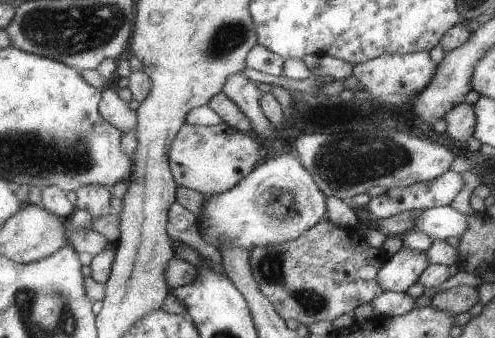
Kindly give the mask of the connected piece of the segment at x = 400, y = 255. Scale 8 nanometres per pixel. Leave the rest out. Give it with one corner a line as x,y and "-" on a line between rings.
401,246
395,255
387,258
379,272
378,284
383,292
406,293
429,266
426,253

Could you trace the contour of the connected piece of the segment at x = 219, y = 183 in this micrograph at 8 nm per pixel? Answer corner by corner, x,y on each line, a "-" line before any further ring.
186,123
175,138
170,149
170,168
178,187
186,187
213,196
231,191
242,183
255,170
255,164
261,158
261,147
254,134
233,128
228,123
219,125
191,125

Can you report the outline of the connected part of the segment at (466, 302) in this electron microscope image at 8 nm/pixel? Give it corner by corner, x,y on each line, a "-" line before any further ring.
464,285
439,292
432,298
431,306
455,316
467,313
475,304
479,303
478,288

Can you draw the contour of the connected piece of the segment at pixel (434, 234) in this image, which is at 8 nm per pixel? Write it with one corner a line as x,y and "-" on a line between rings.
453,206
434,207
423,211
423,215
416,218
414,228
409,232
421,232
426,233
434,242
445,241
446,238
459,238
461,237
468,228
468,216
457,212

